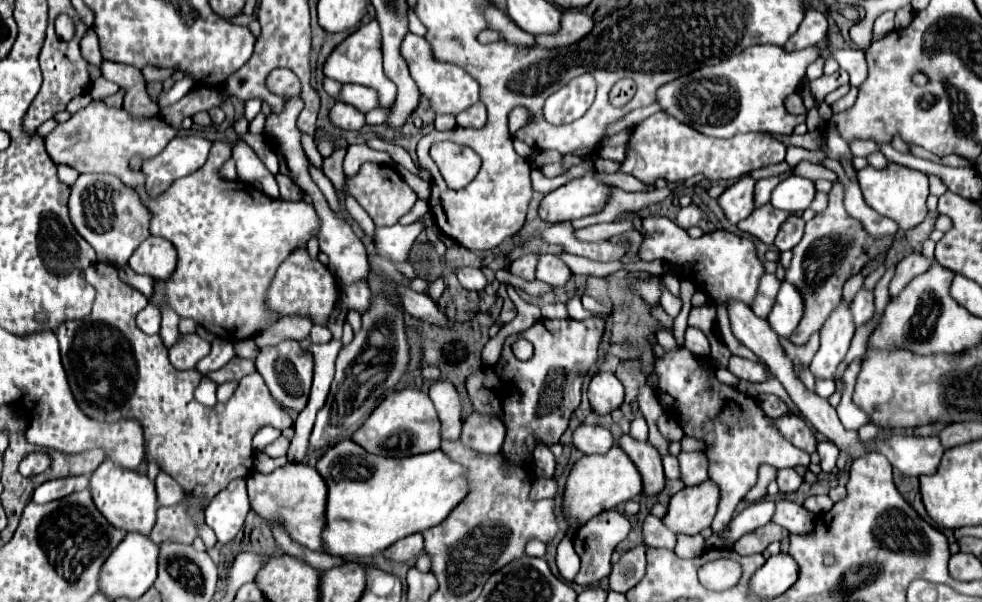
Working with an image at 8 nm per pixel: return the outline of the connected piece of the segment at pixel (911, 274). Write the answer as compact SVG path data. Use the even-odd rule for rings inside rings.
M912 253L912 255L908 255L906 259L902 259L902 261L898 263L898 267L896 267L896 273L894 273L890 285L888 285L888 295L890 295L890 299L896 299L896 297L900 295L900 291L902 291L916 275L924 273L930 265L932 265L932 263L930 263L930 261L924 261L924 257L922 257L920 253L918 253L918 255Z

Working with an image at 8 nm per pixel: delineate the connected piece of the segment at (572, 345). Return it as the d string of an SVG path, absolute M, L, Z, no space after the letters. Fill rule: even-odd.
M544 319L544 321L536 321L524 333L510 335L504 341L502 357L508 361L506 369L502 369L498 363L494 367L482 365L482 369L478 373L468 377L466 389L468 389L468 397L470 397L472 405L474 405L474 409L480 411L480 413L494 415L494 417L502 419L502 423L506 425L506 441L502 445L502 453L506 455L508 461L516 461L518 465L530 463L536 439L542 439L546 445L552 445L552 443L560 441L560 435L568 427L570 415L580 405L582 369L586 371L588 367L592 367L596 363L596 357L598 357L596 351L598 351L602 331L604 331L604 319L584 319L584 321L576 321L576 319ZM520 337L524 337L526 341L530 341L534 345L534 355L528 361L520 361L512 353L512 341L518 341Z

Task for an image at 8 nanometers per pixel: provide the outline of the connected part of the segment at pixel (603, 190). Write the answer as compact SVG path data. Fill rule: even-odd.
M588 173L582 179L570 181L548 193L540 205L542 219L550 223L560 223L592 215L604 207L606 197L608 187L600 185L594 179L594 173Z

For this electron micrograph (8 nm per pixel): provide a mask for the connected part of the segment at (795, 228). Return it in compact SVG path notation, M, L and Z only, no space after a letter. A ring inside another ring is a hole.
M790 215L782 223L782 227L780 227L780 231L778 231L776 239L774 239L774 245L778 247L778 251L792 249L802 239L802 233L804 233L804 219L798 217L798 215Z

